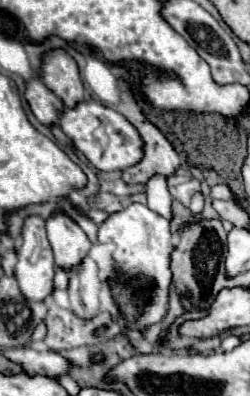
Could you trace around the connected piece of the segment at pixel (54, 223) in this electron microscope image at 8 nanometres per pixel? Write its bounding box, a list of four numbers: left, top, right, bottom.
[46,210,92,270]

